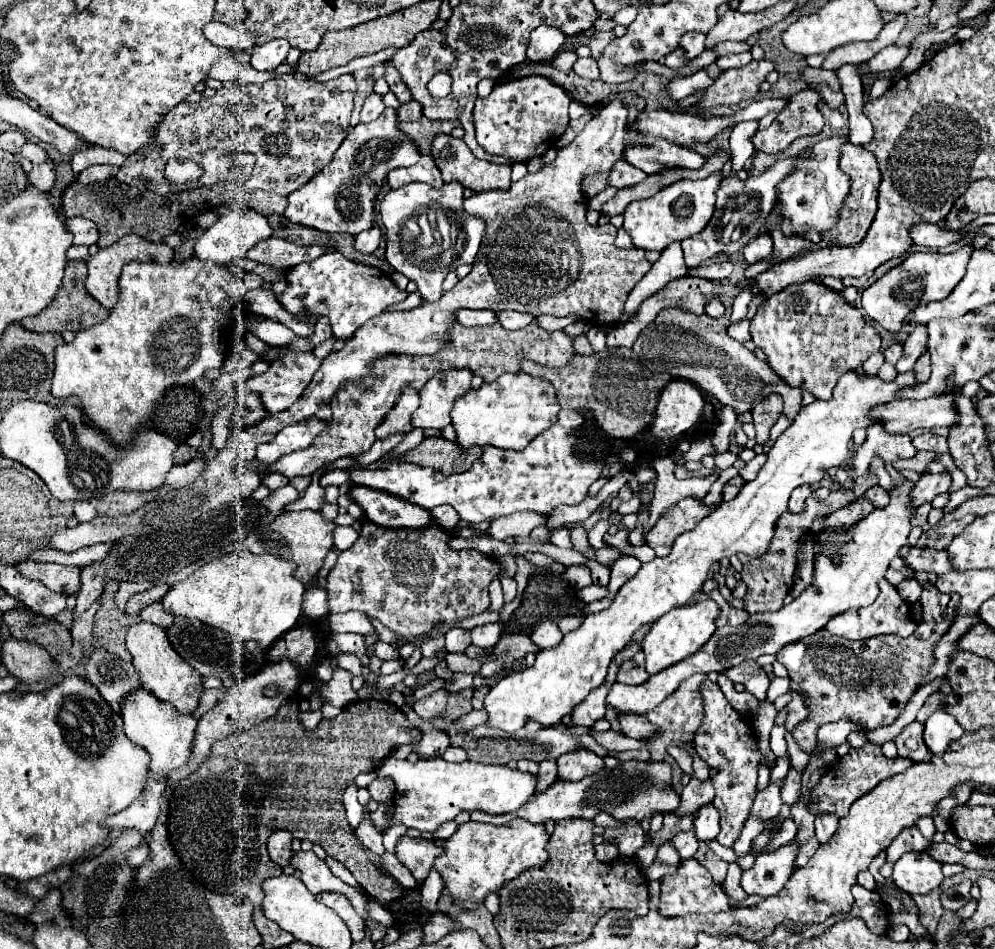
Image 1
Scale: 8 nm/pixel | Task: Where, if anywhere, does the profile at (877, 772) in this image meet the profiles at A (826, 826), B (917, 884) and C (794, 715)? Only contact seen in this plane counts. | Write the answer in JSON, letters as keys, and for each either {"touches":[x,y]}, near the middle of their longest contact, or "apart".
{"A":{"touches":[829,812]},"B":"apart","C":"apart"}

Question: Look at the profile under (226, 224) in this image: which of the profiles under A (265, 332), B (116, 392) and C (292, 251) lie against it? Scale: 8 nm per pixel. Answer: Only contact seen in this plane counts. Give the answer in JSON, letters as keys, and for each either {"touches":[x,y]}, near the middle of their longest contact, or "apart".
{"A":"apart","B":{"touches":[211,261]},"C":{"touches":[256,243]}}

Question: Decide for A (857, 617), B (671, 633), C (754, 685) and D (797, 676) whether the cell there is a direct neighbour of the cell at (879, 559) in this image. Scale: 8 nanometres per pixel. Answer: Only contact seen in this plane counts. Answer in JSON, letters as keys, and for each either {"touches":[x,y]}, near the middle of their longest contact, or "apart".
{"A":{"touches":[858,607]},"B":{"touches":[688,655]},"C":{"touches":[739,664]},"D":{"touches":[799,640]}}

